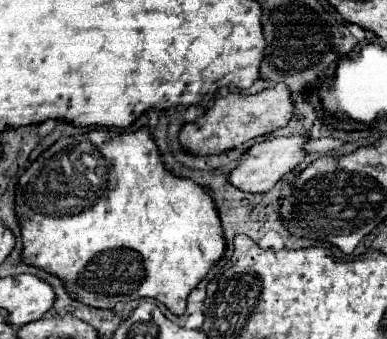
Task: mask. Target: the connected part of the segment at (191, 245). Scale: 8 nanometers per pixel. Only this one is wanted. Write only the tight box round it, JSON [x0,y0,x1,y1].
[16,126,226,314]

